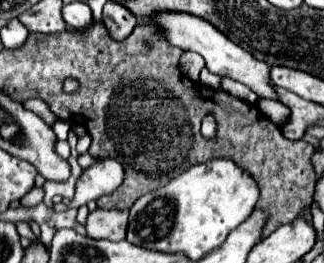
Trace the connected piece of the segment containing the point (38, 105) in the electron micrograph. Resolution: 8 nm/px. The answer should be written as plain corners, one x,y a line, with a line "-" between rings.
31,98
31,100
27,100
23,106
25,106
27,110
31,110
31,112
35,112
39,118
43,118
49,126
53,126
53,124
59,120
59,118
49,110
49,106
47,106
43,100
33,100
33,98

